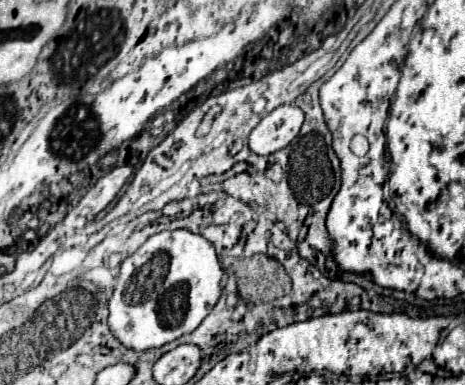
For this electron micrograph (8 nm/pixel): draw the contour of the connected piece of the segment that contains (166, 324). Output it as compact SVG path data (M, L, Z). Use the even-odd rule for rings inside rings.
M188 229L156 233L122 263L108 305L108 325L128 349L162 347L192 333L206 319L222 295L224 277L214 245L202 235Z

